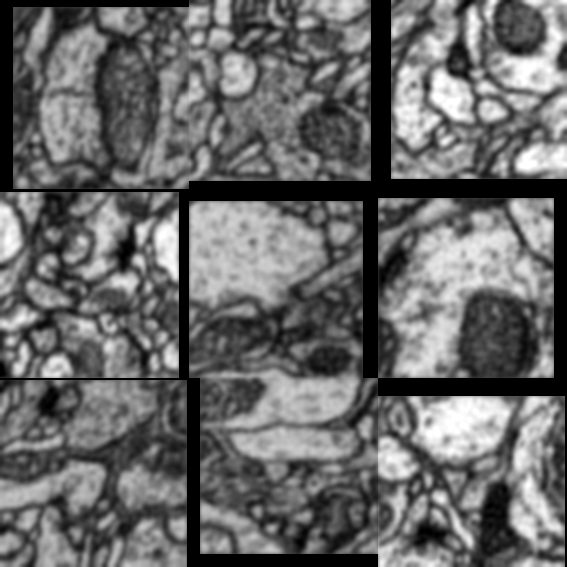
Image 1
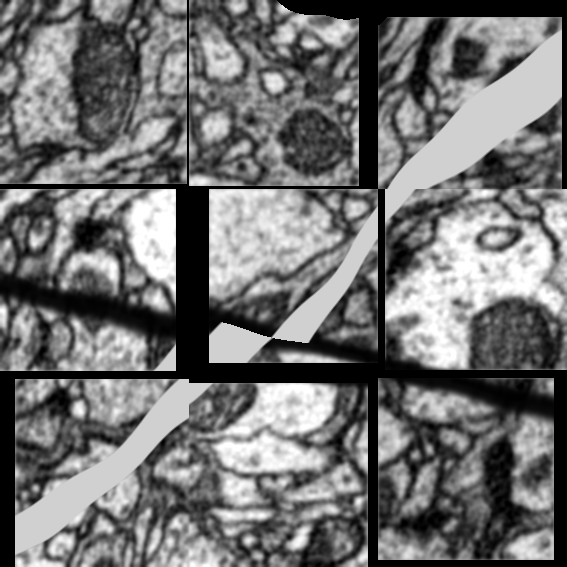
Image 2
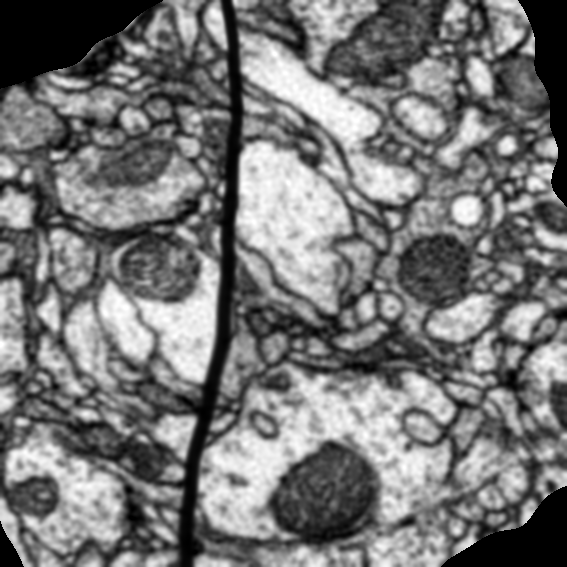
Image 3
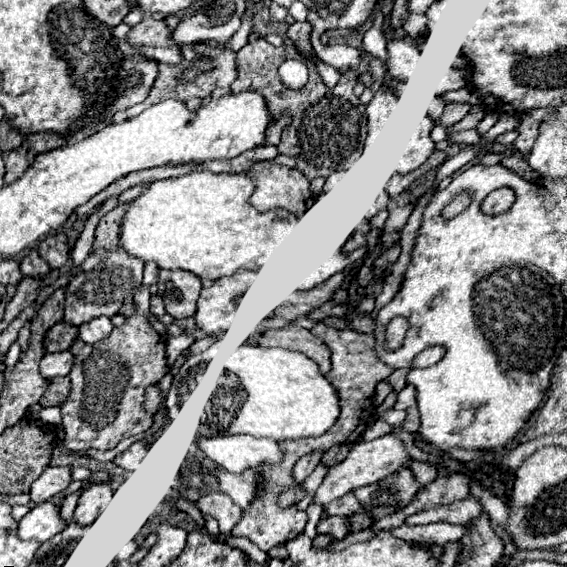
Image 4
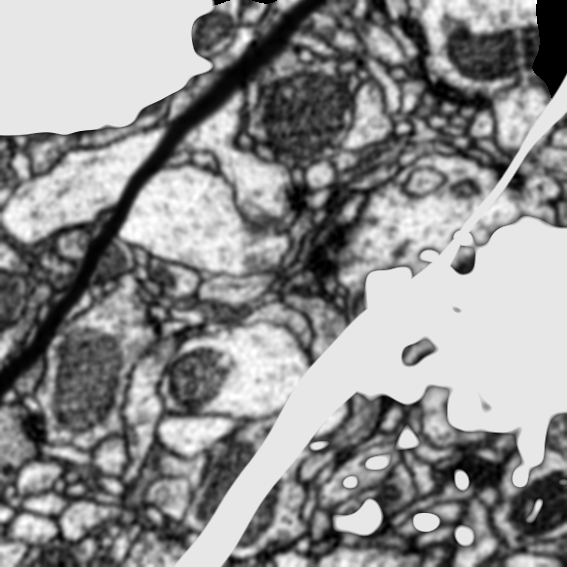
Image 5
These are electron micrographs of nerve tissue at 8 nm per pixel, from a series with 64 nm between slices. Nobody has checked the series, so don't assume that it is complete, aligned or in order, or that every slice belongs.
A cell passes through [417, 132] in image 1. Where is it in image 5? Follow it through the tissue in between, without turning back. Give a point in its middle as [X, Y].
[371, 127]

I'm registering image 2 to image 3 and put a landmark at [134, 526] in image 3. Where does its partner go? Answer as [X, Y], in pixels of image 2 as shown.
[434, 535]

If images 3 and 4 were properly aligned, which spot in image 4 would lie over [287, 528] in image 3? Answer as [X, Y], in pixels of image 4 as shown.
[538, 373]

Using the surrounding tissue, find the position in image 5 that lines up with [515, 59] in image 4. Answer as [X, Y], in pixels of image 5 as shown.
[460, 45]

